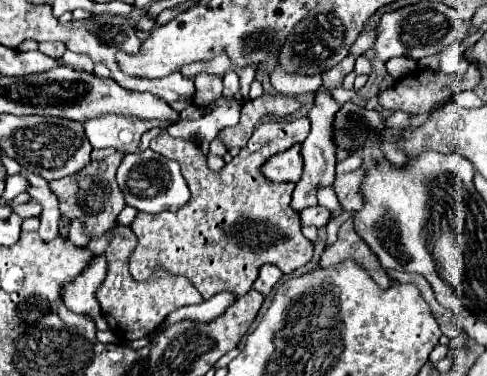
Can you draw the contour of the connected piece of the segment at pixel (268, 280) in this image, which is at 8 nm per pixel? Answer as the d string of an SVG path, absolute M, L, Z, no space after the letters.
M264 265L264 267L260 269L260 275L258 275L256 283L254 283L254 289L260 291L262 295L270 295L272 287L280 281L280 277L282 277L282 271L280 271L278 267L274 267L274 265Z

